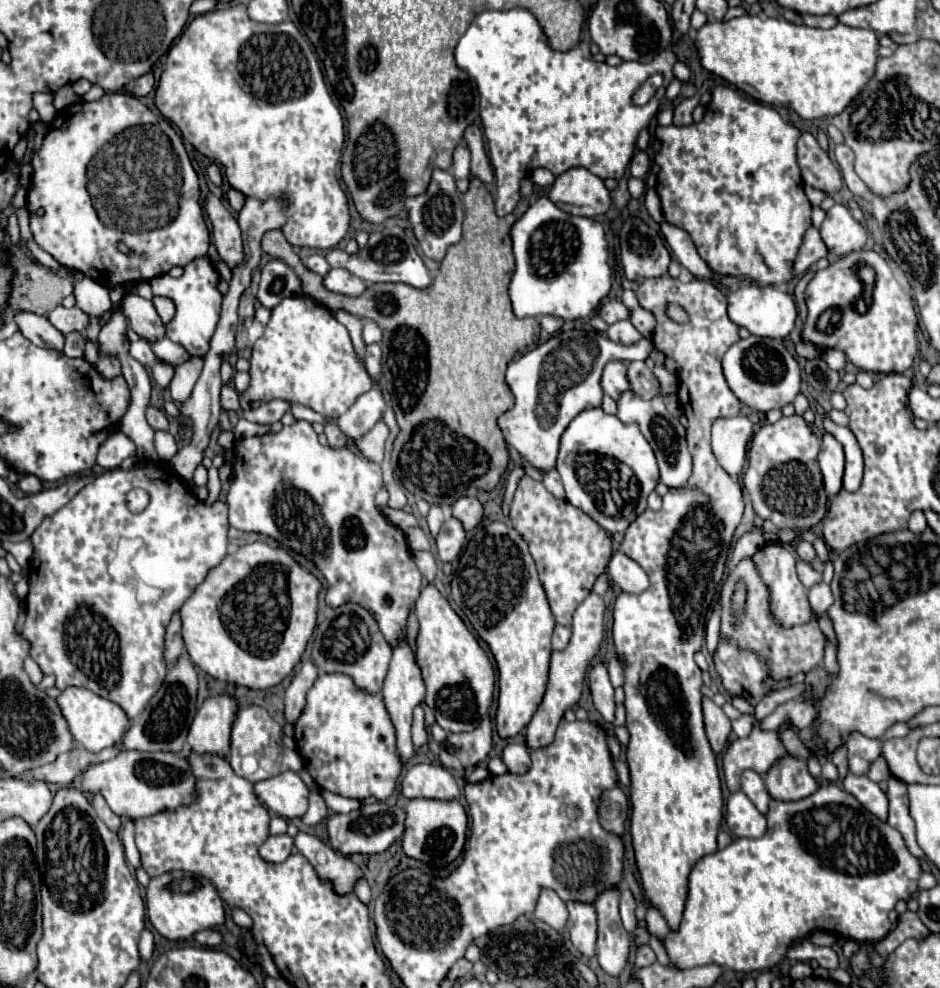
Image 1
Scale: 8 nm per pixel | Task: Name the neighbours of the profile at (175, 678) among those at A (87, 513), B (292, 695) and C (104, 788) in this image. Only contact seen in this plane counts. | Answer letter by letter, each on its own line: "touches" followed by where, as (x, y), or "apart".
A: touches (153, 694)
B: apart
C: touches (153, 751)

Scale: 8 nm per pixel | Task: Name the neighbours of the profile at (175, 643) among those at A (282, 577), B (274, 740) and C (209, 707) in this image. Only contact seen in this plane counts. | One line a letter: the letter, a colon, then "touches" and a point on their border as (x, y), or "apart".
A: touches (181, 632)
B: apart
C: apart

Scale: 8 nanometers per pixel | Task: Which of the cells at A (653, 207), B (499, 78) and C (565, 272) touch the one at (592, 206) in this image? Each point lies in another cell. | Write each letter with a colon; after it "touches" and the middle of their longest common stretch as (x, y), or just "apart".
A: apart
B: touches (584, 168)
C: touches (564, 210)

